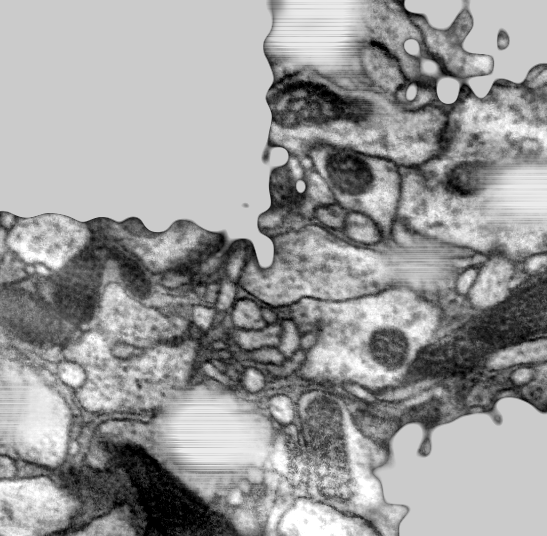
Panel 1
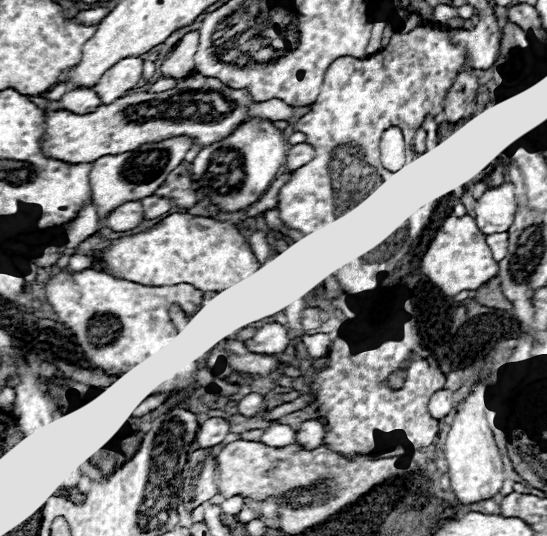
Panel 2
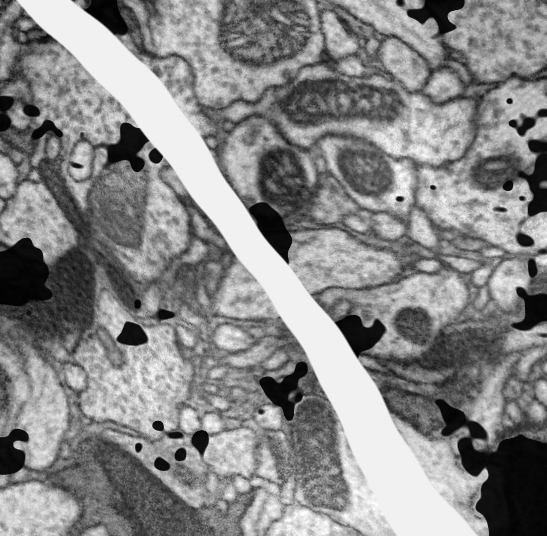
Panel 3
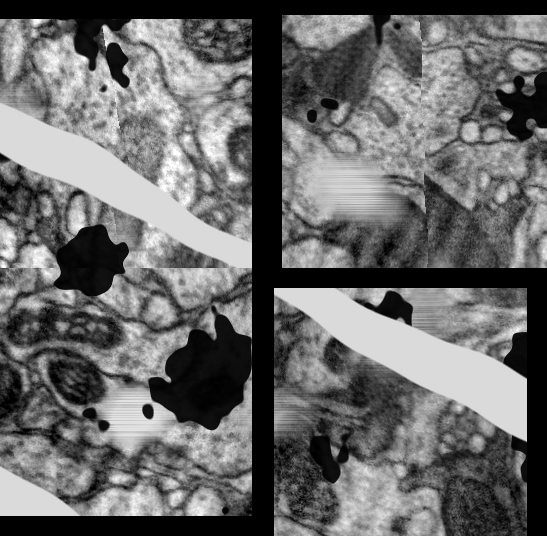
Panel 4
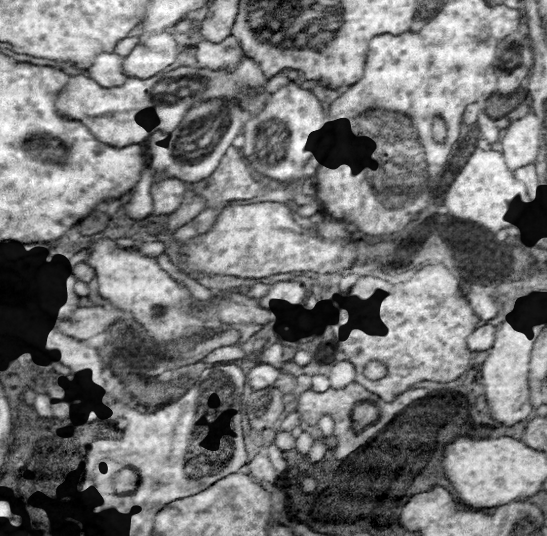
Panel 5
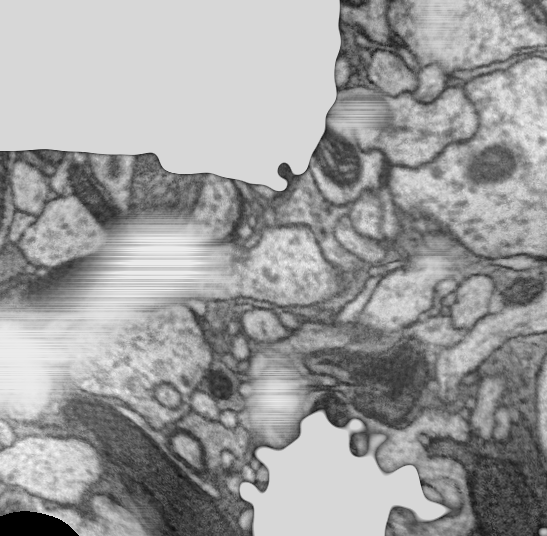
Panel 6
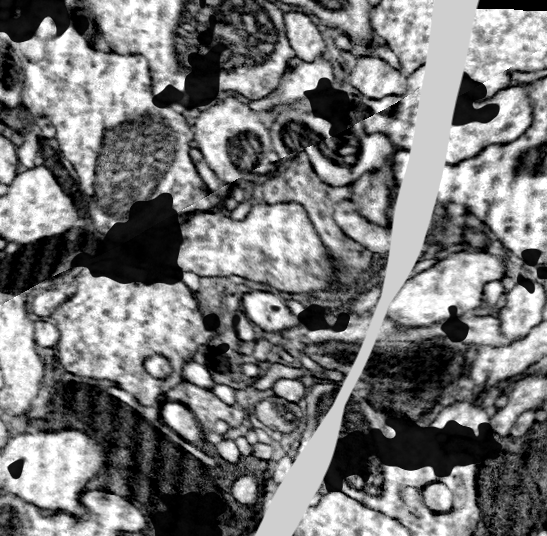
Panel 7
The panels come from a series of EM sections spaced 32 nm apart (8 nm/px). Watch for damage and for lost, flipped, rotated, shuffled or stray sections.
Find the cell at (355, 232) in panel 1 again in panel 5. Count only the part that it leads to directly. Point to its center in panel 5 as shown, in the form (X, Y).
(166, 193)

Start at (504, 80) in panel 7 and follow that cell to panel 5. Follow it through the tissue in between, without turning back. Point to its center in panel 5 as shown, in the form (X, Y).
(106, 71)

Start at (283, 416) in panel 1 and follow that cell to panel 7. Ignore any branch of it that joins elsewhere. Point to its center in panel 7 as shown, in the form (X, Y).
(293, 390)

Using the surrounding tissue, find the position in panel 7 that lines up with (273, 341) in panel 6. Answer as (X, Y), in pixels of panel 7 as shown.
(277, 329)

